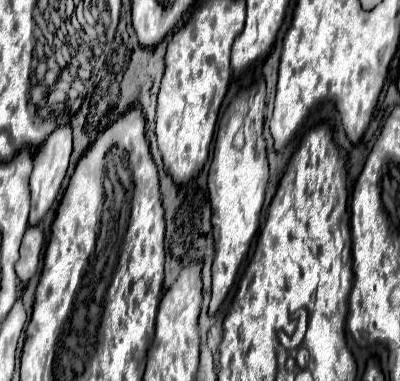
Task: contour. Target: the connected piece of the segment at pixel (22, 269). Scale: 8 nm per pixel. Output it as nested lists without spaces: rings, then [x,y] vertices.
[[[29,227],[23,235],[21,249],[19,249],[19,261],[17,261],[17,277],[27,283],[33,273],[39,267],[39,255],[43,247],[43,231],[39,227]]]

